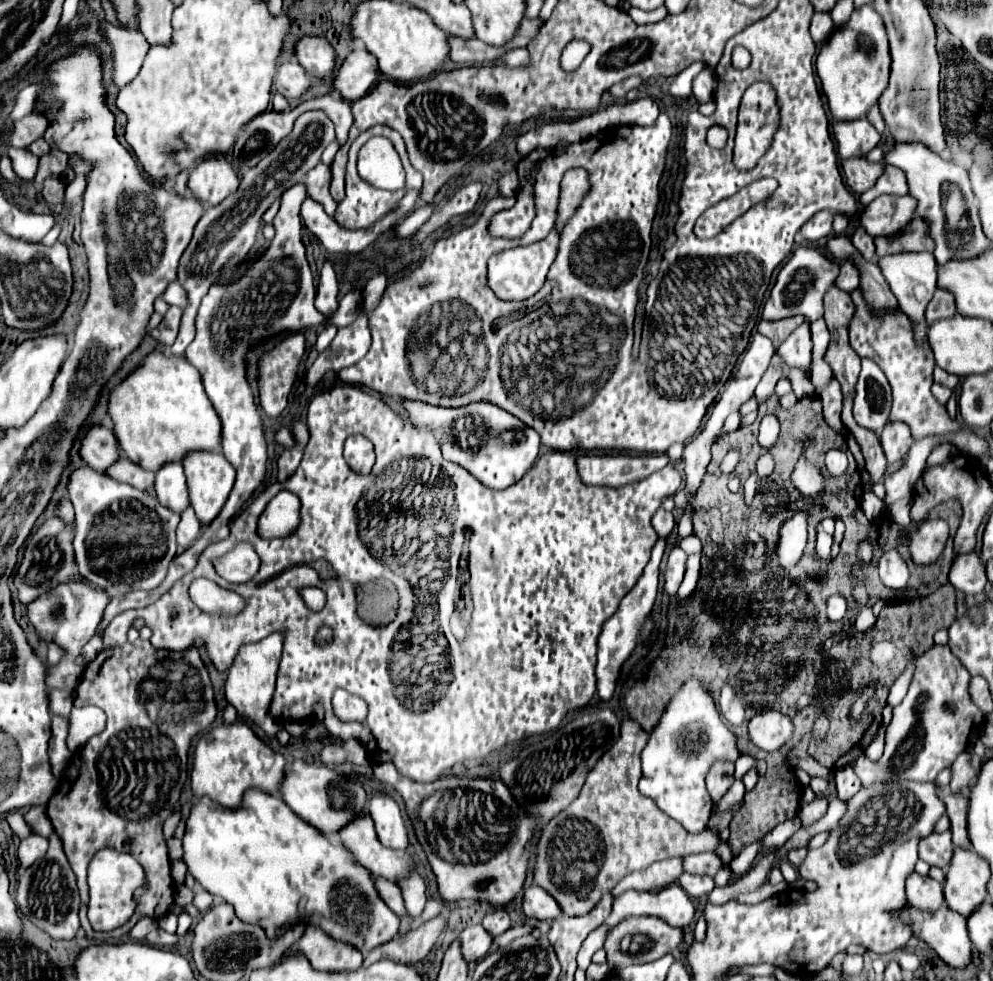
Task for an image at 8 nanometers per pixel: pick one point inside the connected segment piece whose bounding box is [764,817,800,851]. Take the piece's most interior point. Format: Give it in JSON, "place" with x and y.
{"place":[780,833]}

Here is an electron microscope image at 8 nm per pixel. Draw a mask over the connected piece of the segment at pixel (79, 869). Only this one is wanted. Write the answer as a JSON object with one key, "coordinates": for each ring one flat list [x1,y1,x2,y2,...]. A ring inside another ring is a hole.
{"coordinates":[[138,639,138,641,134,641,134,643,126,643,126,645,122,645,122,647,118,647,118,649,104,649,102,653,98,653,98,657,86,667,86,671,84,671,84,675,82,675,82,681,78,683,78,687,76,687,76,699,74,699,74,705,76,707,82,707,82,705,96,705,96,707,100,707,106,715,108,715,108,723,106,723,106,729,104,729,104,733,102,735,96,735,94,739,90,739,90,743,86,743,86,747,82,749,82,751,78,751,74,757,72,757,72,761,70,761,70,765,66,767,66,771,64,771,64,775,62,775,62,779,60,779,60,787,58,787,58,791,56,791,56,795,50,799,50,803,48,803,48,809,46,809,46,815,48,815,48,819,52,821,52,825,54,825,54,831,56,831,56,835,60,837,60,841,62,841,62,847,64,847,64,853,66,853,66,857,68,857,68,861,70,861,70,867,72,867,72,871,74,871,74,875,76,875,76,881,78,881,78,889,80,889,80,897,82,897,82,905,80,905,80,923,82,923,82,929,86,931,86,937,88,939,94,939,94,941,116,941,116,939,120,939,120,937,126,937,128,935,128,931,136,925,136,921,138,919,142,919,142,917,156,917,156,913,160,911,160,915,164,915,168,909,170,909,170,905,174,903,174,897,172,897,172,891,174,891,174,885,172,885,172,875,170,875,170,857,168,857,168,847,166,847,166,841,164,841,164,837,160,835,160,831,162,831,162,823,164,823,164,819,168,817,168,815,172,815,172,811,174,811,174,805,178,803,178,797,180,797,180,791,182,791,182,785,184,785,184,781,186,781,186,763,188,763,188,749,190,749,190,743,192,743,192,737,196,735,196,733,202,733,202,731,208,731,210,729,210,725,214,723,214,719,216,719,216,715,218,715,218,709,216,709,216,703,214,703,214,691,212,691,212,683,210,683,210,677,208,677,208,669,206,669,206,665,202,663,202,659,200,659,200,653,198,653,198,649,196,647,190,647,190,649,184,649,184,651,162,651,162,649,154,649,152,645,150,645,150,641,142,641,142,639],[194,679,198,679,198,707,194,707,194,711,190,711,190,699,192,701,196,701,196,687,194,687],[104,847,112,847,112,849,118,849,118,851,126,851,126,853,130,853,142,867,144,867,144,871,146,871,146,883,144,883,144,887,140,889,140,901,138,901,138,905,136,905,136,911,134,911,134,915,130,917,130,921,128,923,124,923,122,927,118,927,118,929,114,929,114,931,106,931,106,933,98,933,98,931,94,931,92,927,90,927,90,923,88,923,88,919,86,919,86,903,88,903,88,887,86,887,86,867,88,867,88,863,90,863,90,859,94,857,94,853,98,851,98,849,104,849]]}

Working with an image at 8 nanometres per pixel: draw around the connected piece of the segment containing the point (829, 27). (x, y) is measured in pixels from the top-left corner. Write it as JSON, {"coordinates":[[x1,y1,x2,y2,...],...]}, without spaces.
{"coordinates":[[814,11,812,21,810,21,812,39,814,39,816,43,820,43,820,41,828,39,832,31,834,31,834,23,832,23,830,15,828,15,828,13,820,13,820,11]]}

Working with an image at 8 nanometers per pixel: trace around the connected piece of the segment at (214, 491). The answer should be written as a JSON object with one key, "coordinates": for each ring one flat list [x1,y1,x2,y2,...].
{"coordinates":[[190,451,180,461,184,465,186,481,188,481,188,493,190,493,190,505,196,511,196,517,202,525,208,525,224,507,230,489,234,485,234,467,226,461,222,453,216,451]]}

